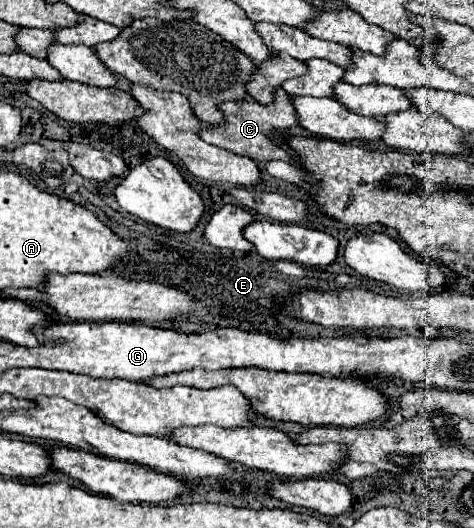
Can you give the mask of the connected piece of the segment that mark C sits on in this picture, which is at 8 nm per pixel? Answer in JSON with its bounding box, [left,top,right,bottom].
[200,88,300,164]

